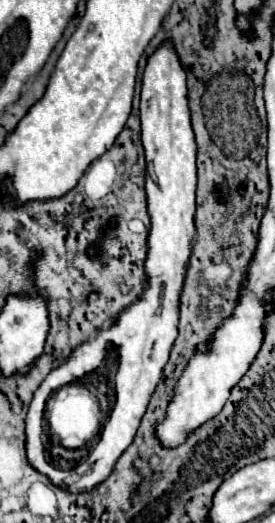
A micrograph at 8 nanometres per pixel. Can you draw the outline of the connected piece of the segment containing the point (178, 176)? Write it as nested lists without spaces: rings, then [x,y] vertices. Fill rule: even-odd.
[[[164,40],[158,50],[148,58],[142,76],[142,146],[146,159],[145,192],[150,214],[148,252],[144,260],[146,286],[142,294],[126,306],[108,328],[98,328],[94,340],[78,344],[70,356],[54,368],[34,392],[32,404],[26,416],[26,456],[32,468],[46,476],[54,486],[66,488],[72,494],[92,492],[112,472],[122,452],[132,444],[140,420],[148,408],[150,396],[154,394],[162,370],[168,362],[170,350],[178,336],[180,320],[180,296],[188,262],[192,256],[192,242],[196,238],[194,214],[196,214],[196,140],[190,124],[186,72],[178,58],[172,40]],[[112,360],[118,370],[114,378],[116,400],[108,420],[102,426],[100,440],[86,456],[84,462],[72,462],[64,458],[46,458],[42,444],[42,422],[46,398],[60,386],[88,378],[104,364]]]

